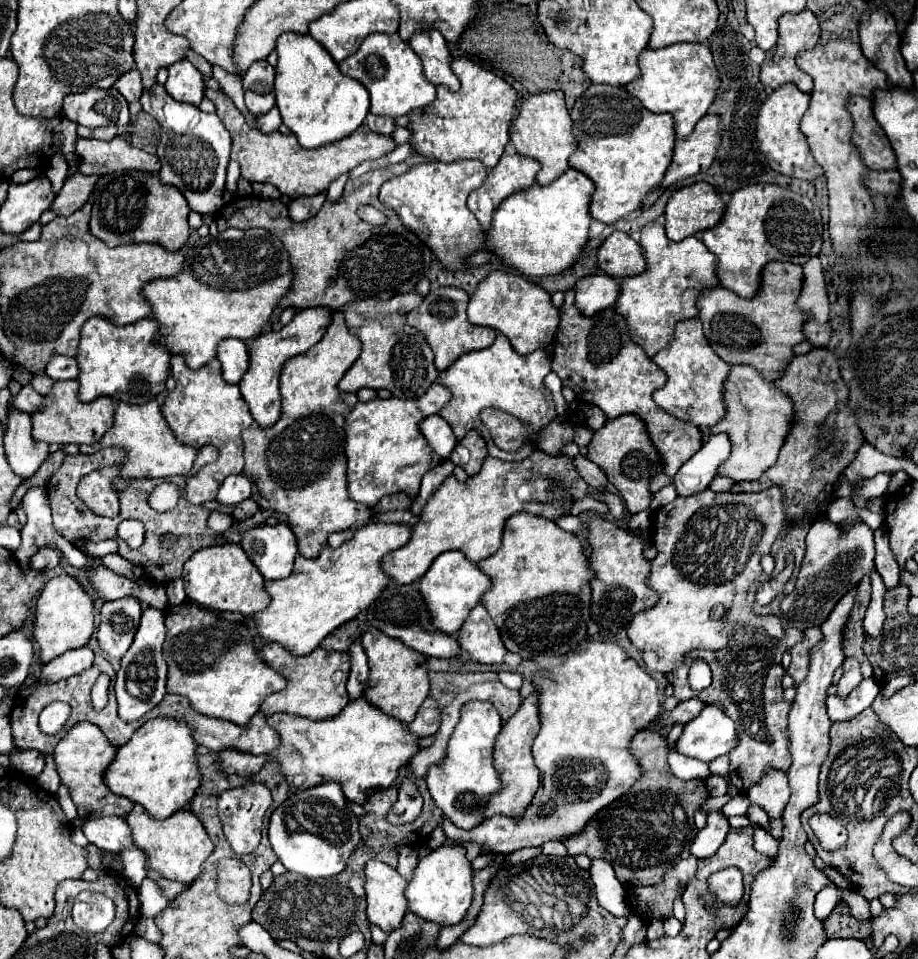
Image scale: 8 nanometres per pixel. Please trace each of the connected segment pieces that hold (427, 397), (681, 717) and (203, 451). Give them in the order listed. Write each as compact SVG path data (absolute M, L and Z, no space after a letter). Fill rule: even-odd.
M433 384L419 400L419 408L425 416L433 416L433 414L439 414L439 410L451 400L451 390L445 388L443 384Z
M691 698L681 702L673 712L665 712L659 720L661 722L669 722L669 724L677 724L677 722L691 722L695 716L699 716L699 712L705 708L705 702L701 702L699 698Z
M203 446L203 448L199 448L199 456L195 459L193 466L194 471L198 472L205 464L215 462L217 458L219 458L219 452L217 452L215 446Z

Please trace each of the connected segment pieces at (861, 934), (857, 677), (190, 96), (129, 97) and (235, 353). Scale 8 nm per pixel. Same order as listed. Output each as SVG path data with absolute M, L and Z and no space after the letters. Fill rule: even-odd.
M841 901L841 907L835 908L832 913L823 920L825 922L825 932L827 938L847 938L855 936L859 940L867 940L871 934L871 920L858 922L850 912L850 908L845 901ZM842 909L846 909L846 913Z
M845 658L843 662L843 676L837 682L837 694L847 696L851 690L857 688L857 684L863 680L861 676L861 666L855 658Z
M179 60L171 64L169 68L165 90L177 102L189 102L193 106L199 106L203 100L203 90L205 90L203 76L189 60Z
M137 70L127 72L127 76L121 76L115 82L115 88L125 96L125 100L129 104L135 102L135 100L139 100L141 94L143 94L143 86L141 86L141 80L139 80L139 72Z
M229 338L217 348L217 360L223 366L223 378L229 384L239 384L249 368L249 348L243 340Z

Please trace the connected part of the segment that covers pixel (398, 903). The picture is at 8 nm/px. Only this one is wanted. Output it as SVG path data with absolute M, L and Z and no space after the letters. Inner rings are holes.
M379 860L367 862L365 876L367 876L365 894L369 922L389 934L399 928L407 912L405 900L407 880L395 868Z

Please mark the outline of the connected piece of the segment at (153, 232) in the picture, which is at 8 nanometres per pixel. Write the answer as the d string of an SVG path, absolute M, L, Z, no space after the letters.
M127 170L119 174L101 176L91 194L91 222L89 230L107 246L119 246L129 242L155 242L167 250L179 250L189 238L189 204L179 188L163 184L159 174Z

